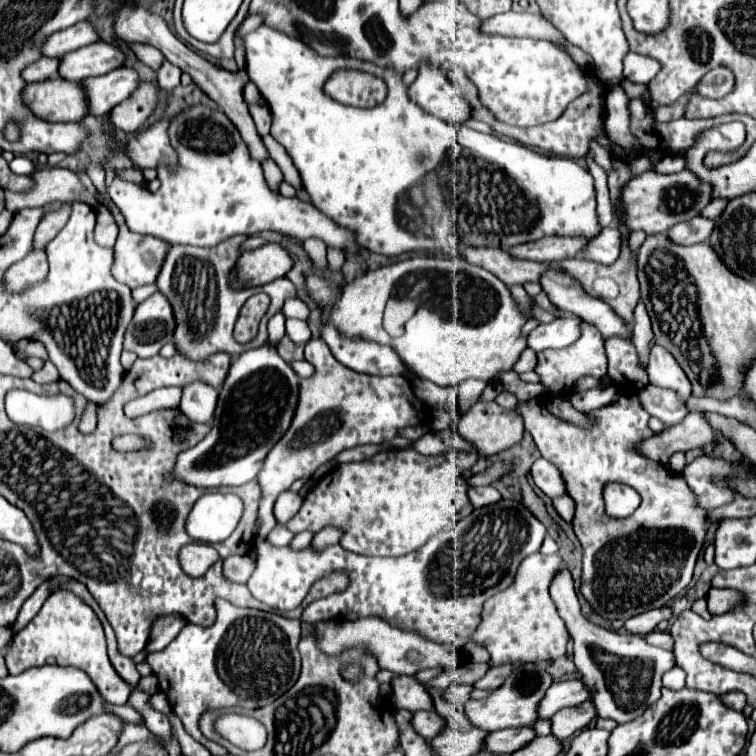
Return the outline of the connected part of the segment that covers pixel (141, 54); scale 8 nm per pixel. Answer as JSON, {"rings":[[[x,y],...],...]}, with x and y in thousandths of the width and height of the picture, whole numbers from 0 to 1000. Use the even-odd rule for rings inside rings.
{"rings":[[[179,57],[179,60],[173,60],[173,65],[176,65],[179,73],[187,78],[187,83],[197,86],[202,94],[210,94],[210,89],[213,89],[216,81],[218,81],[216,70],[213,70],[210,65],[205,65],[205,62],[194,62],[194,60]]]}

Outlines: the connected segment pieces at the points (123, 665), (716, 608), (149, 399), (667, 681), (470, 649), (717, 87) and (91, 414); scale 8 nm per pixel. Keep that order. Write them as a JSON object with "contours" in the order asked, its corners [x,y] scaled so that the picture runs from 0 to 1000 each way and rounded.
{"contours":[[[[112,784],[112,795],[115,795],[115,800],[118,800],[126,811],[128,811],[131,821],[136,824],[139,843],[142,843],[142,864],[144,864],[144,872],[147,872],[147,877],[149,877],[149,882],[152,882],[152,888],[157,888],[157,893],[160,893],[163,898],[168,898],[168,901],[173,903],[173,909],[176,909],[176,906],[181,903],[181,898],[187,898],[187,893],[184,893],[184,888],[181,888],[181,877],[179,877],[173,869],[165,869],[165,866],[160,866],[160,864],[157,864],[152,837],[149,837],[149,832],[147,832],[144,821],[139,819],[136,808],[131,806],[131,800],[128,800],[128,798],[123,798],[123,792],[120,792],[120,787],[118,787],[118,784]]],[[[940,779],[935,784],[935,803],[940,813],[951,813],[951,811],[962,811],[975,800],[975,790],[978,782],[972,779]]],[[[216,512],[205,515],[189,525],[181,525],[165,536],[165,549],[168,552],[184,552],[216,538],[234,538],[239,528],[239,515],[237,512]]],[[[890,882],[888,888],[882,888],[877,893],[877,909],[888,911],[888,914],[896,914],[896,911],[903,911],[906,909],[906,890],[901,882]]],[[[618,851],[615,856],[612,856],[612,861],[615,861],[615,866],[620,869],[620,874],[626,874],[626,877],[642,877],[642,880],[649,880],[647,874],[647,864],[642,861],[639,856],[634,856],[634,853],[628,853],[628,851]]],[[[943,91],[927,102],[917,123],[935,131],[954,131],[970,118],[970,110],[970,97],[964,91]]],[[[120,533],[120,536],[115,536],[115,541],[112,541],[112,546],[110,546],[110,554],[107,554],[107,570],[118,573],[118,570],[123,570],[123,567],[126,567],[126,562],[128,562],[126,533]]]]}

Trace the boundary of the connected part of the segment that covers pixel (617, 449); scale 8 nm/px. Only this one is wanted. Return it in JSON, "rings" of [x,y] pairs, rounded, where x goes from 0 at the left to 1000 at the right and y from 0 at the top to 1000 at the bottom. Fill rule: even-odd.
{"rings":[[[821,522],[803,538],[782,544],[779,546],[784,554],[782,565],[766,565],[747,554],[734,552],[710,528],[687,530],[684,544],[692,549],[694,567],[705,575],[716,602],[742,623],[750,652],[763,668],[758,684],[758,700],[771,724],[769,787],[776,792],[784,808],[803,821],[813,821],[813,819],[832,819],[851,808],[885,800],[885,795],[896,790],[901,782],[906,782],[906,776],[914,771],[917,750],[930,724],[935,702],[935,676],[919,671],[919,657],[914,655],[906,634],[898,626],[890,626],[880,615],[840,599],[840,589],[851,583],[851,578],[864,575],[864,570],[856,565],[858,546],[848,538],[843,522]],[[806,636],[827,639],[848,655],[848,668],[835,684],[811,687],[800,679],[798,644]]]}

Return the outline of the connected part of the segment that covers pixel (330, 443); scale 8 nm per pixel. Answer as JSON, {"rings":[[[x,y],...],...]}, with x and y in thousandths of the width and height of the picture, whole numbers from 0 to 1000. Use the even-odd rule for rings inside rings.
{"rings":[[[427,448],[406,451],[403,475],[417,485],[417,496],[411,501],[398,501],[396,544],[390,546],[390,560],[385,560],[385,570],[380,570],[380,575],[374,575],[374,581],[353,602],[348,623],[340,634],[348,647],[337,700],[340,710],[353,710],[364,697],[364,660],[380,649],[388,636],[417,626],[427,612],[438,610],[456,594],[483,586],[517,583],[533,565],[557,560],[562,549],[562,536],[549,525],[538,499],[475,496],[462,485],[454,485],[438,470]]]}

